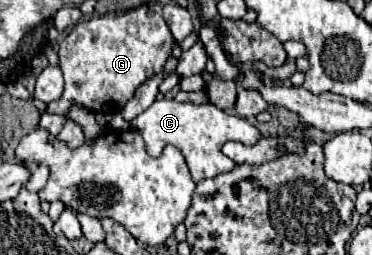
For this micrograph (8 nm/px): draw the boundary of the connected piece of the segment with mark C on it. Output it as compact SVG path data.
M155 99L151 107L147 107L139 117L131 121L131 127L143 137L145 149L151 157L159 157L167 145L177 147L183 153L195 183L203 181L205 177L217 177L219 173L231 171L235 167L235 163L221 153L223 143L255 143L259 139L259 131L247 119L229 115L211 103L193 105L177 103L175 99Z

